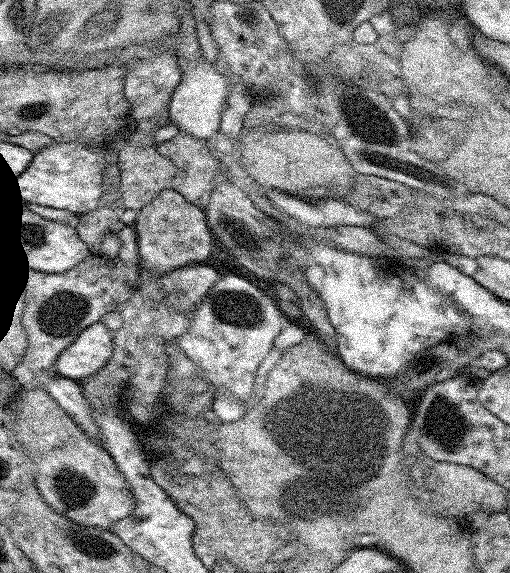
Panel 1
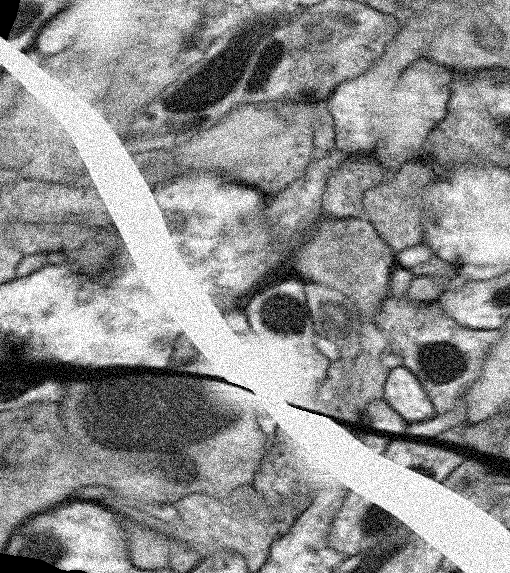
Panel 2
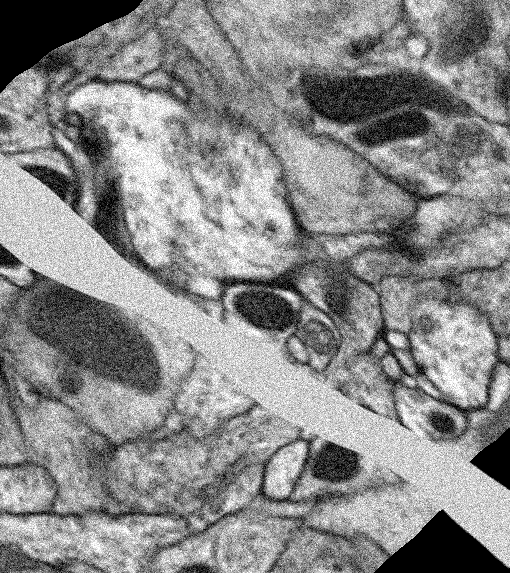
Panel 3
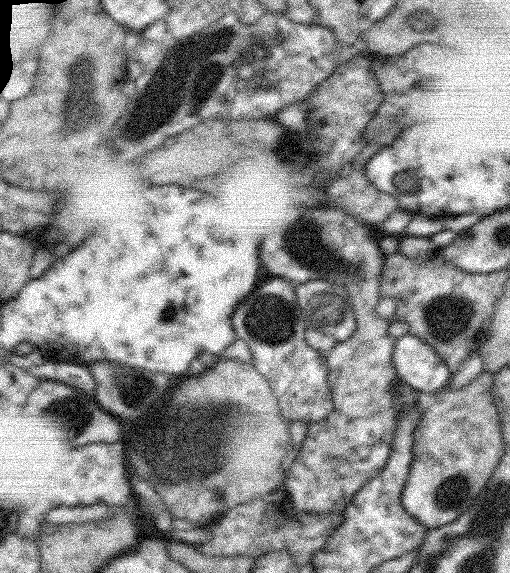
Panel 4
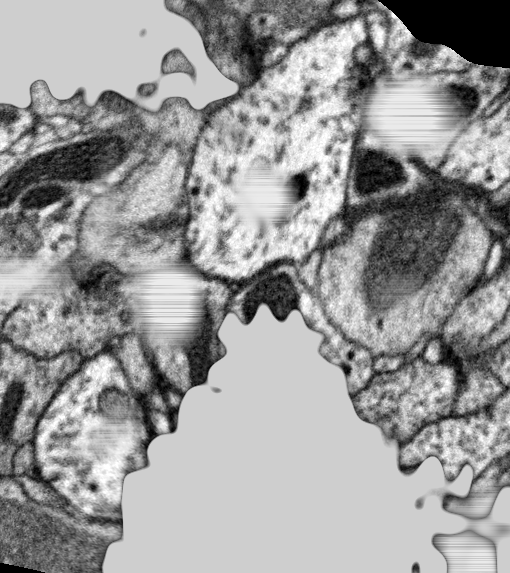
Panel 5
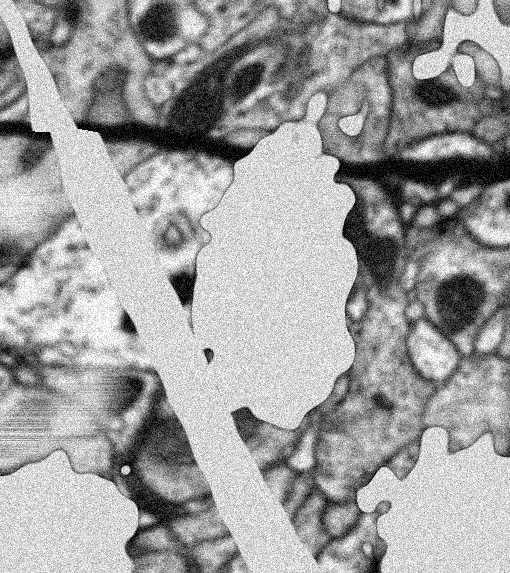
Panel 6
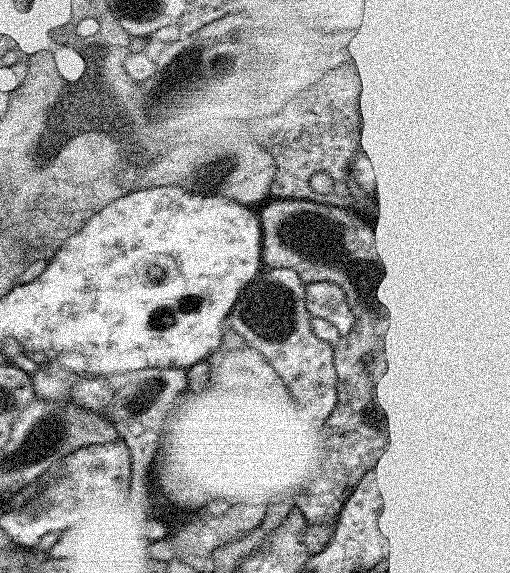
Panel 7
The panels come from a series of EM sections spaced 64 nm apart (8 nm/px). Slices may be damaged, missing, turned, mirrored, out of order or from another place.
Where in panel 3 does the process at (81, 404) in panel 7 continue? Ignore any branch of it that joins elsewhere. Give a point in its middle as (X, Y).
(75, 154)

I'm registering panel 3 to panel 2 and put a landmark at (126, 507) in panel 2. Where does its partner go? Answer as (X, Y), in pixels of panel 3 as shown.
(9, 376)

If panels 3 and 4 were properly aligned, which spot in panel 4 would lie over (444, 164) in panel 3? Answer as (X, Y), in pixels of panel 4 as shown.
(257, 83)

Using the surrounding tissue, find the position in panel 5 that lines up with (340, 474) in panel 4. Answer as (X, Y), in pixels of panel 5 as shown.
(412, 408)

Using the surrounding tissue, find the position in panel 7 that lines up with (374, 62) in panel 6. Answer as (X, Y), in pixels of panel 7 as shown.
(348, 65)

